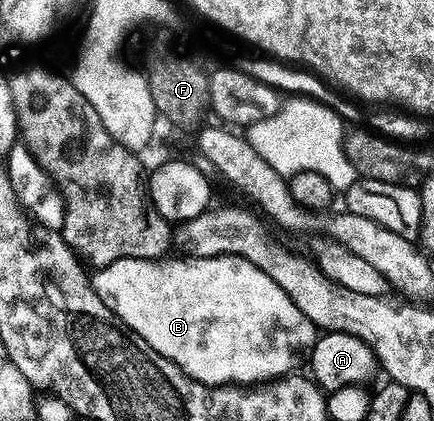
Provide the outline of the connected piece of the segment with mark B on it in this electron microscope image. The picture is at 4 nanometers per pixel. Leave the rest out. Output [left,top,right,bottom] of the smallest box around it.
[90,254,314,386]

